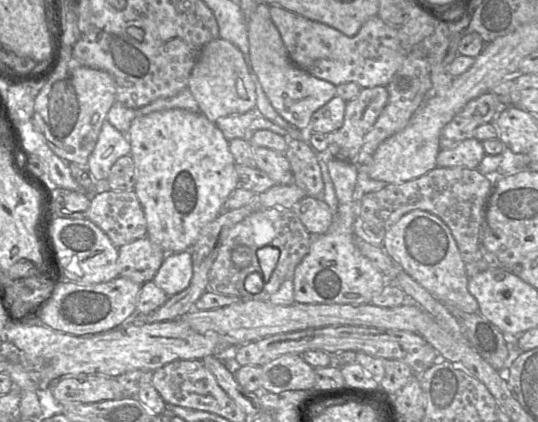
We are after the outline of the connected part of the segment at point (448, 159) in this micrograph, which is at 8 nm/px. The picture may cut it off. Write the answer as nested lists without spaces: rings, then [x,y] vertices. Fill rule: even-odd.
[[[471,138],[462,141],[453,149],[440,150],[437,158],[437,167],[466,167],[477,169],[485,156],[482,141]]]

